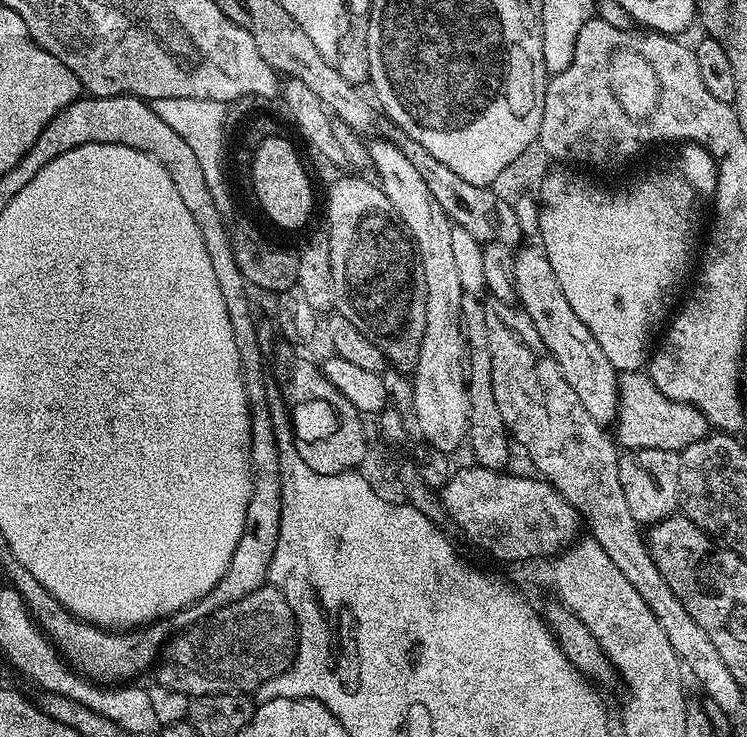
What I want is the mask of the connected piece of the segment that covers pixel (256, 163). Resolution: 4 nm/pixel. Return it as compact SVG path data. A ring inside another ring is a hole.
M281 134L262 141L252 155L252 192L260 208L280 228L300 228L312 216L312 180L296 153L296 148Z

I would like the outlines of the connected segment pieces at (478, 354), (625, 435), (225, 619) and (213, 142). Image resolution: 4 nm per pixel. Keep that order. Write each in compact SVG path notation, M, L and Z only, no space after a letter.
M465 295L462 302L461 328L464 329L466 347L466 375L468 396L468 434L467 447L479 467L501 471L512 447L502 414L499 413L498 402L494 399L493 383L490 375L490 348L485 326L485 301L480 296Z
M647 371L621 372L619 378L620 401L614 421L614 439L621 449L645 448L681 452L686 446L709 435L708 419L694 406L686 402L674 402L674 398L663 396L654 386Z
M265 586L222 606L201 620L191 631L180 630L159 657L156 680L164 688L189 692L189 697L205 696L208 692L252 694L263 689L266 682L287 672L296 661L300 633L296 630L294 610L280 589Z
M158 98L151 101L154 114L162 118L162 122L176 125L178 134L186 138L186 146L194 150L198 158L198 166L202 166L202 175L206 178L206 186L210 186L210 194L221 214L228 212L232 200L228 197L228 184L224 181L224 108L225 101L210 98Z

